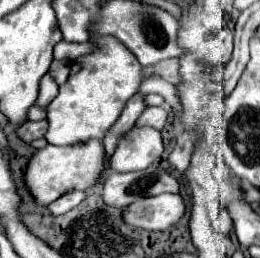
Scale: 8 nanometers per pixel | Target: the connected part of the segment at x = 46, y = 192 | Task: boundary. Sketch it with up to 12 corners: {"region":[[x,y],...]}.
{"region":[[99,140],[47,144],[23,182],[39,206],[87,190],[103,170]]}

